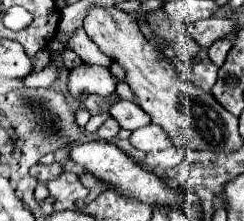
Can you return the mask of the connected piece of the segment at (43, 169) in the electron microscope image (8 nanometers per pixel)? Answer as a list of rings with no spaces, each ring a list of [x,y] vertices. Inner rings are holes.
[[[36,163],[30,167],[30,175],[36,177],[40,183],[48,183],[52,179],[56,179],[62,173],[62,165],[60,163],[50,163],[50,165],[42,165]]]

